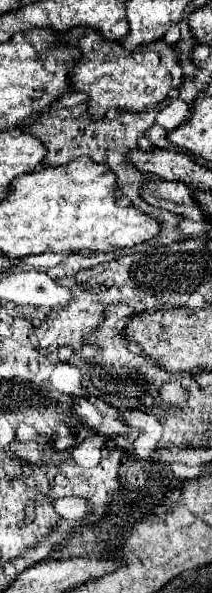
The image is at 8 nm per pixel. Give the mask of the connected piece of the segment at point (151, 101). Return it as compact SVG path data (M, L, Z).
M77 27L61 33L61 41L71 41L79 49L83 45L83 57L71 71L71 85L75 91L89 93L89 113L93 119L103 117L105 111L115 107L125 111L153 109L183 83L183 67L181 63L177 63L177 49L175 45L169 45L163 39L147 47L137 47L135 51L125 51L123 43L101 39L97 31Z

